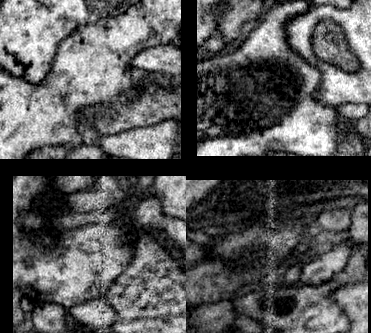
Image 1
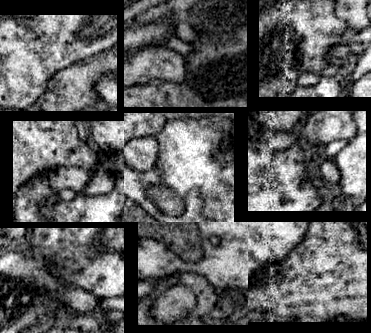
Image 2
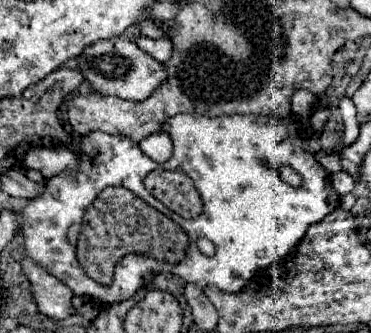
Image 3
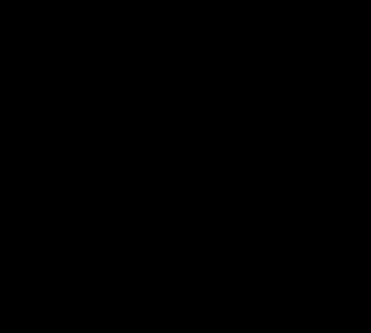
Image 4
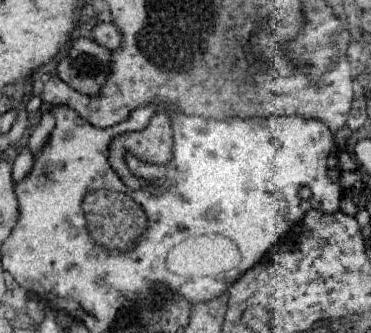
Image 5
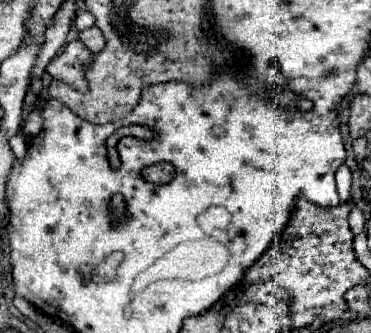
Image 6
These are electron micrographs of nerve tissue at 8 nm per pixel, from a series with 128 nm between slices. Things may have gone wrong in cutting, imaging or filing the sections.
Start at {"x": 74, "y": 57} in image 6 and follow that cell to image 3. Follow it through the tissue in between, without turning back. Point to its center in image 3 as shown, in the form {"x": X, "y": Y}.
{"x": 115, "y": 67}

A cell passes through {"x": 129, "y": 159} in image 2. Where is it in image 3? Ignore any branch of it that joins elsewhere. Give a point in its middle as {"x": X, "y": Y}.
{"x": 159, "y": 146}

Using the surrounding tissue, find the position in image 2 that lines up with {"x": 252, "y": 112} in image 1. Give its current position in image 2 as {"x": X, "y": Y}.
{"x": 55, "y": 295}

